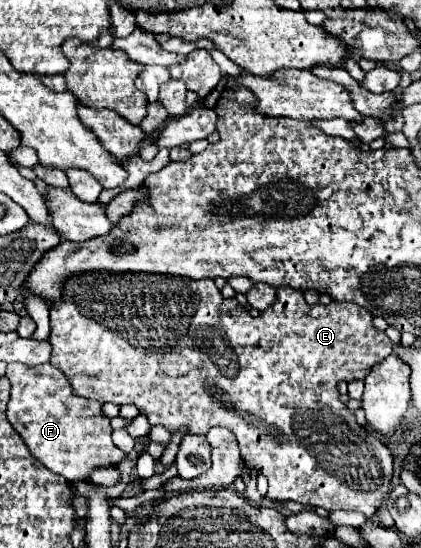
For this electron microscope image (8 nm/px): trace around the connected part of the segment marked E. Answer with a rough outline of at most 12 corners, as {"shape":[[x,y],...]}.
{"shape":[[92,273],[50,303],[78,397],[230,429],[268,497],[378,511],[340,401],[392,353],[354,303]]}

